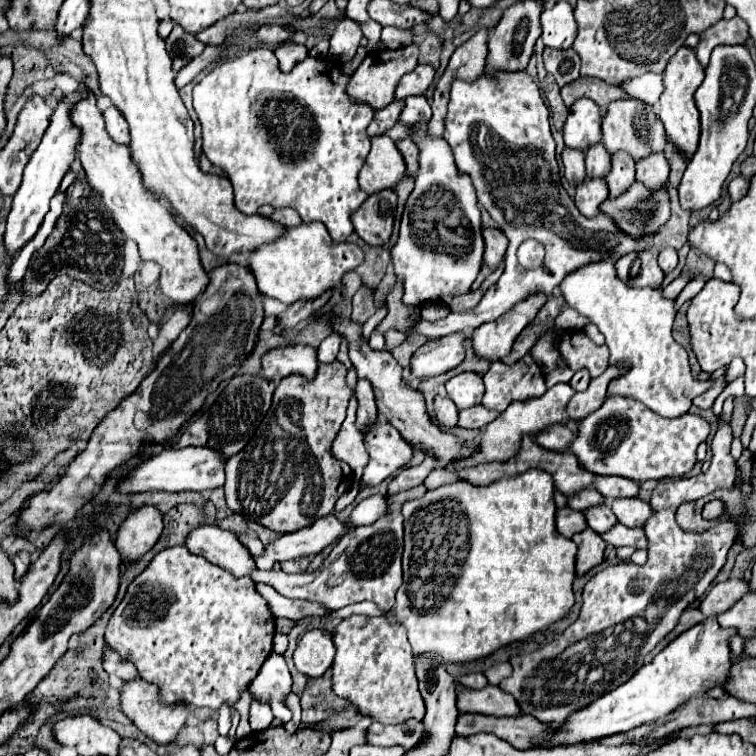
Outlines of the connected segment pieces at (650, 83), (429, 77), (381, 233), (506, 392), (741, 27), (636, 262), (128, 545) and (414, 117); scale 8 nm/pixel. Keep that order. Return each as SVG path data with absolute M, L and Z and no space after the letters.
M644 73L630 81L622 83L624 91L630 91L632 97L642 99L648 105L654 105L662 93L662 77L658 73Z
M420 65L416 67L412 73L404 75L396 87L396 99L402 101L408 95L424 95L428 91L428 87L434 81L434 67L432 65Z
M392 189L370 195L352 215L354 231L368 245L388 243L396 215L396 193Z
M524 355L514 365L494 361L484 375L484 385L486 393L482 405L500 413L506 411L510 401L538 397L546 391L542 367L538 367L532 355Z
M734 17L730 21L726 19L720 19L716 25L712 25L710 29L706 29L702 35L700 35L700 45L696 47L696 55L702 63L702 67L706 67L708 63L708 57L712 53L712 49L716 45L732 45L732 43L744 43L748 39L748 27L742 19Z
M648 247L646 251L634 251L616 261L618 279L630 287L652 287L662 285L664 273L658 267L658 249Z
M144 505L130 513L118 529L116 549L122 555L122 565L140 561L162 535L162 515L156 507Z
M410 97L404 103L406 103L406 107L404 107L402 115L400 115L400 121L404 125L416 127L416 125L426 125L430 121L432 107L426 101L426 97Z

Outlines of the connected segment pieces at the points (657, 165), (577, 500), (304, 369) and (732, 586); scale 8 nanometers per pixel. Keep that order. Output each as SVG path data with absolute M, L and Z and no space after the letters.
M664 153L648 155L646 159L636 161L636 179L650 191L658 191L666 187L668 173L670 173L670 167Z
M592 487L586 489L586 491L580 491L580 495L574 495L574 497L568 499L568 507L576 509L576 511L586 511L586 509L590 509L594 505L602 505L602 503L606 503L604 495L600 495Z
M288 345L274 349L262 357L262 375L272 381L280 381L288 375L302 375L314 379L318 373L316 349L308 345Z
M728 579L727 581L716 583L706 593L706 597L700 601L698 609L704 613L704 617L720 615L726 609L730 609L749 590L749 582L744 579Z

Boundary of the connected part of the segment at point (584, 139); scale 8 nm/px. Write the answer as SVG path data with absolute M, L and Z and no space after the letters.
M580 99L570 109L570 115L564 123L564 143L570 149L588 151L594 143L600 143L602 129L600 129L600 109L590 99Z

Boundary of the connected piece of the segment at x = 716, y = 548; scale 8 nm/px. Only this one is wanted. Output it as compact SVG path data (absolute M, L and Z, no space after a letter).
M726 399L718 419L718 431L710 445L712 465L706 473L684 479L666 479L652 491L650 505L656 509L656 515L644 527L650 539L648 563L639 567L629 560L619 562L629 567L612 565L600 569L584 587L584 605L578 619L542 649L510 659L514 673L504 679L500 687L514 695L524 715L532 715L544 723L564 725L568 715L626 683L644 665L644 657L658 645L658 641L676 627L682 611L706 593L726 563L729 549L736 541L736 527L734 523L724 521L700 535L686 533L676 525L674 513L678 505L686 501L734 485L736 461L730 455L730 421L732 399Z

